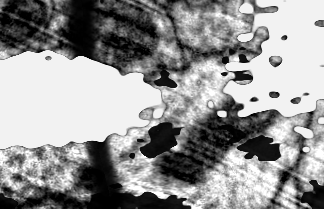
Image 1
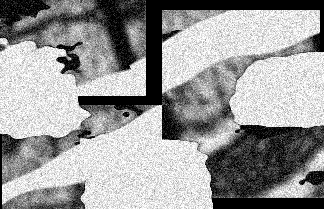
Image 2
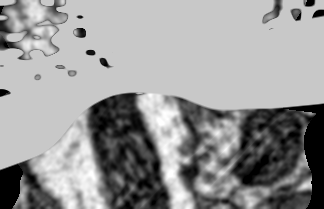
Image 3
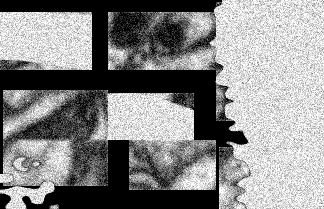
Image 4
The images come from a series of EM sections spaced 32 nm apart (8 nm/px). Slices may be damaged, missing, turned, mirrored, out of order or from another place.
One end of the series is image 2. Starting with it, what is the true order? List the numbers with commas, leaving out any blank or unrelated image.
2, 4, 3, 1

